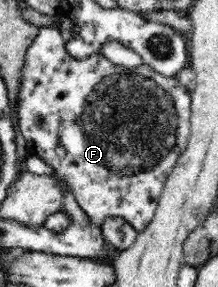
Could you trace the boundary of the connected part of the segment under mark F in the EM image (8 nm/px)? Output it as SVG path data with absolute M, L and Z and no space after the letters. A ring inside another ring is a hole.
M56 26L40 27L36 39L27 49L25 62L22 66L21 84L18 92L19 102L17 102L18 124L21 134L26 140L28 154L39 157L43 162L49 163L49 166L53 167L55 174L59 178L63 178L66 187L74 194L78 207L95 226L101 227L105 218L109 218L109 216L118 216L131 224L139 233L143 232L152 221L167 177L173 170L179 155L188 145L192 108L190 93L181 85L178 77L166 77L145 64L139 68L125 68L113 64L102 54L91 54L85 60L77 60L66 51L65 40L60 29Z

